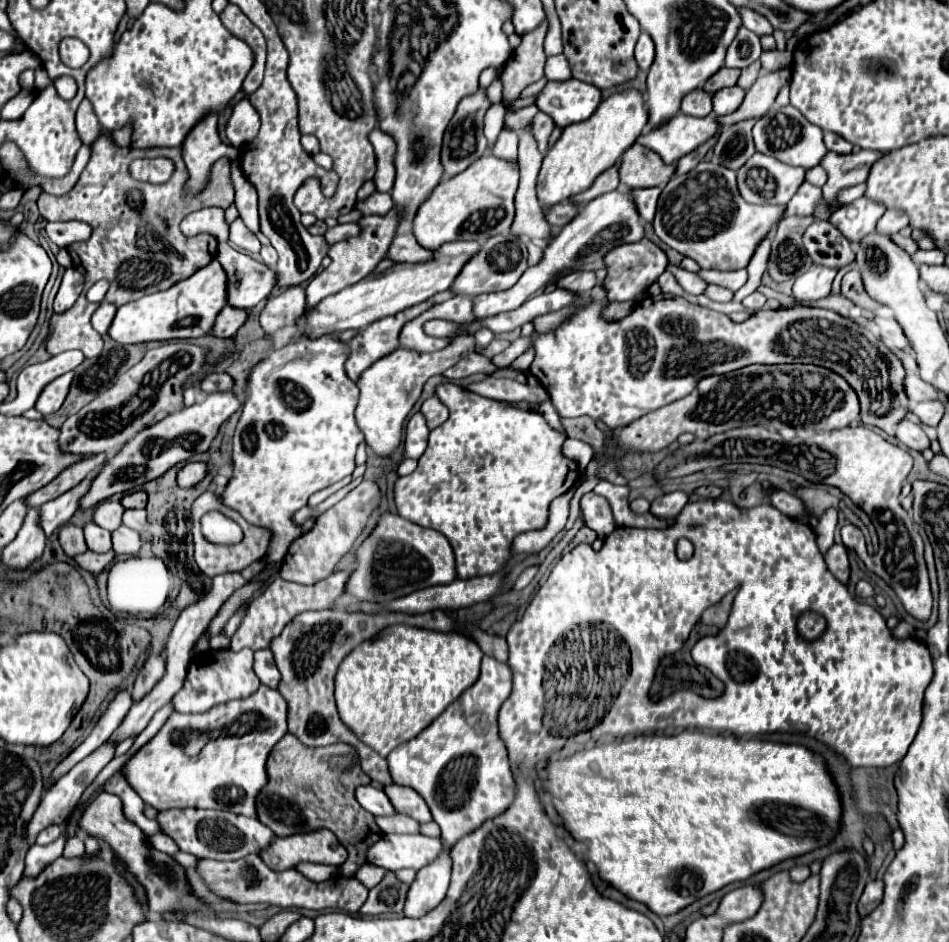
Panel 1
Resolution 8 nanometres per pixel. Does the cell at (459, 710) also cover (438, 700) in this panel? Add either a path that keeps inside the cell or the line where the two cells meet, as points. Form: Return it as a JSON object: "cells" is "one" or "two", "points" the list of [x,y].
{"cells":"two","points":[[404,743],[419,735],[434,719],[440,716],[440,713],[450,703],[453,703],[462,693],[465,693],[478,681],[482,661]]}

